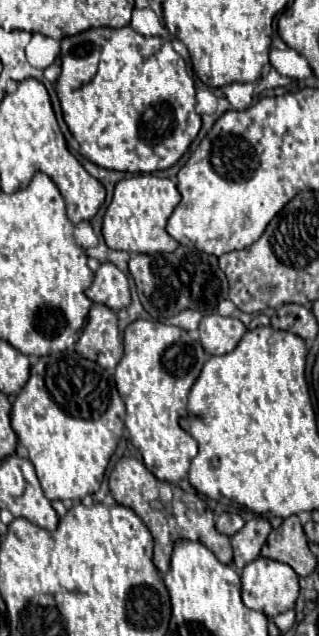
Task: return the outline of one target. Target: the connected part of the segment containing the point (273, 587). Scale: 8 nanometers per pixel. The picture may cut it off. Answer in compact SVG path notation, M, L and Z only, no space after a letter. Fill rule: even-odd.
M258 556L250 564L244 566L242 572L242 600L248 608L264 612L268 618L274 618L286 610L292 610L300 594L298 576L286 568L286 564L278 564L276 560L266 560L264 556Z

